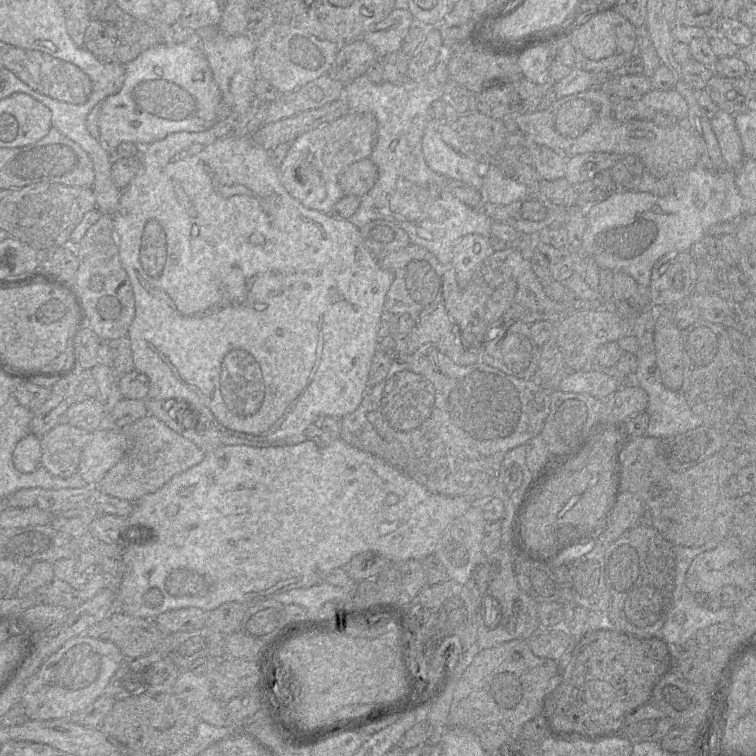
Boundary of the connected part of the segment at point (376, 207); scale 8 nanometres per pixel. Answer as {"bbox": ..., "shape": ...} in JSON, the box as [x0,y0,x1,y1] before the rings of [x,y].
{"bbox":[343,74,493,264],"shape":[[[363,74],[345,86],[343,97],[348,103],[349,112],[370,113],[378,123],[377,138],[369,157],[377,166],[378,178],[372,189],[360,198],[359,208],[348,220],[359,229],[377,219],[392,222],[406,232],[412,244],[425,248],[442,264],[452,263],[454,247],[465,235],[479,234],[484,237],[491,235],[493,222],[479,209],[471,208],[458,200],[448,190],[449,179],[434,172],[425,162],[422,137],[425,126],[430,120],[429,108],[434,101],[446,98],[446,84],[428,82],[426,77],[406,79],[401,83],[387,81],[374,83]]]}

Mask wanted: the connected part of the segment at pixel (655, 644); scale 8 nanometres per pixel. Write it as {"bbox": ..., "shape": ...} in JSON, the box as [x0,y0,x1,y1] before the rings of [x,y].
{"bbox":[541,632,666,735],"shape":[[[608,632],[592,634],[581,643],[573,644],[568,655],[556,661],[561,663],[559,684],[546,696],[541,714],[560,731],[595,735],[614,730],[630,710],[648,699],[664,670],[666,659],[665,646],[659,641],[628,638]]]}

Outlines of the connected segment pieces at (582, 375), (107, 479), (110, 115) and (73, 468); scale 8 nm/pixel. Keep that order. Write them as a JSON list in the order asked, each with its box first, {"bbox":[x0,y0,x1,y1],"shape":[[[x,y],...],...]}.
[{"bbox":[558,370,623,399],"shape":[[[588,370],[569,372],[560,382],[558,389],[563,392],[572,393],[585,393],[594,396],[598,399],[608,399],[623,385],[623,381],[616,379],[615,377],[606,375],[601,371]]]},{"bbox":[98,415,205,502],"shape":[[[147,415],[122,428],[128,438],[128,450],[123,457],[103,476],[98,487],[107,495],[136,502],[142,496],[153,493],[165,485],[173,476],[182,473],[199,464],[205,457],[205,452],[193,442],[170,429],[153,415]]]},{"bbox":[100,32,231,150],"shape":[[[191,32],[183,43],[159,43],[125,65],[121,89],[101,103],[100,142],[115,150],[122,142],[148,146],[176,132],[203,132],[231,114],[201,50],[202,37]]]},{"bbox":[40,422,92,478],"shape":[[[60,422],[40,437],[41,466],[49,473],[68,478],[78,473],[84,447],[92,438],[92,432]]]}]

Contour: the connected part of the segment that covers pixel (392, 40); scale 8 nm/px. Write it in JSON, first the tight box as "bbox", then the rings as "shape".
{"bbox":[362,8,415,57],"shape":[[[394,8],[383,20],[371,27],[362,39],[375,50],[377,57],[385,56],[401,49],[406,33],[414,24],[415,19],[408,9]]]}

